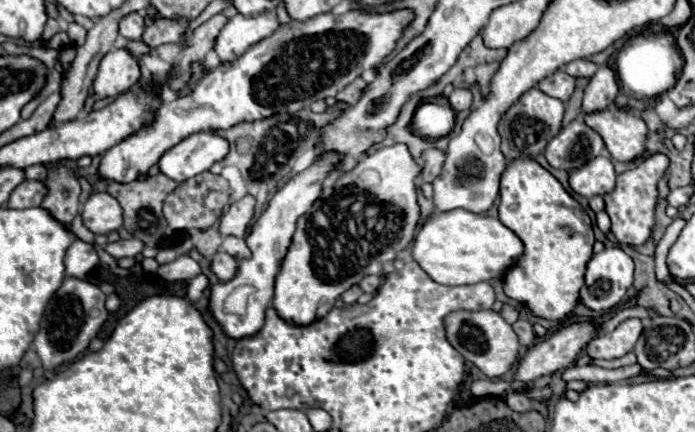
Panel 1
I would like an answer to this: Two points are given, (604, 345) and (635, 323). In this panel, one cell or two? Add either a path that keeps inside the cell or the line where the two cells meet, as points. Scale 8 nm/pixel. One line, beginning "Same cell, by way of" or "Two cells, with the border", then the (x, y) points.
Same cell, by way of (608, 343)

